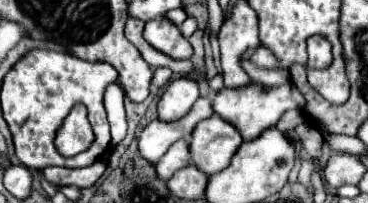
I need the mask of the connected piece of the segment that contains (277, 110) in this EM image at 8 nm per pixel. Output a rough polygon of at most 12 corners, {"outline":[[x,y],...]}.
{"outline":[[292,83],[224,87],[214,113],[244,141],[274,127],[286,111],[304,109]]}

